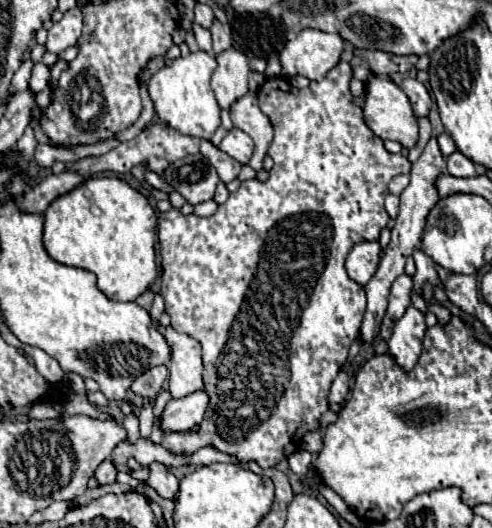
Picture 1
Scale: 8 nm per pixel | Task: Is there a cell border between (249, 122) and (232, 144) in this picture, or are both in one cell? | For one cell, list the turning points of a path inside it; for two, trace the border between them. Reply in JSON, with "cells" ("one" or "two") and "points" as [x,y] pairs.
{"cells":"two","points":[[235,127],[239,128],[240,130],[243,130],[254,141],[254,155],[252,156],[249,165]]}

